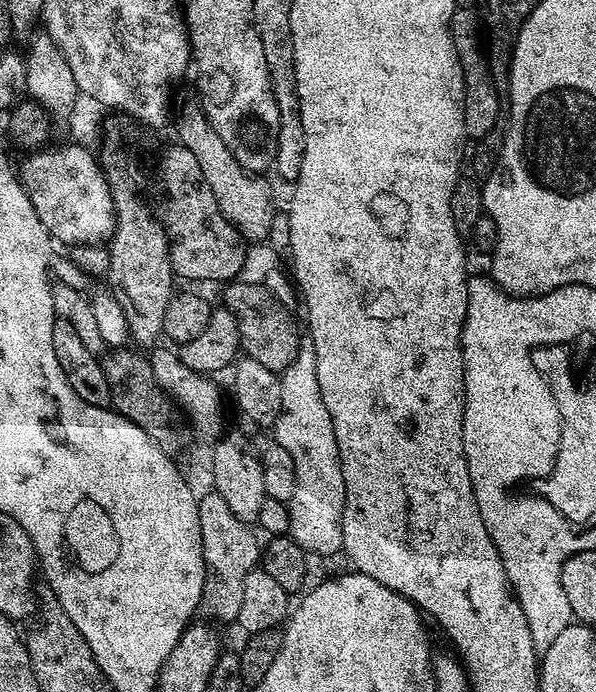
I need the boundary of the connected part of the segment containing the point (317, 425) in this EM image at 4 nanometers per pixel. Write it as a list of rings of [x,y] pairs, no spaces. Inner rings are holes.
[[[325,399],[320,406],[306,404],[302,412],[282,410],[278,416],[274,437],[289,452],[296,467],[296,485],[292,499],[286,504],[292,515],[287,531],[305,553],[332,556],[341,551],[344,543],[344,499],[347,496],[349,499],[350,492],[344,489],[344,468],[340,465],[342,444],[336,441],[338,425],[329,401]]]

